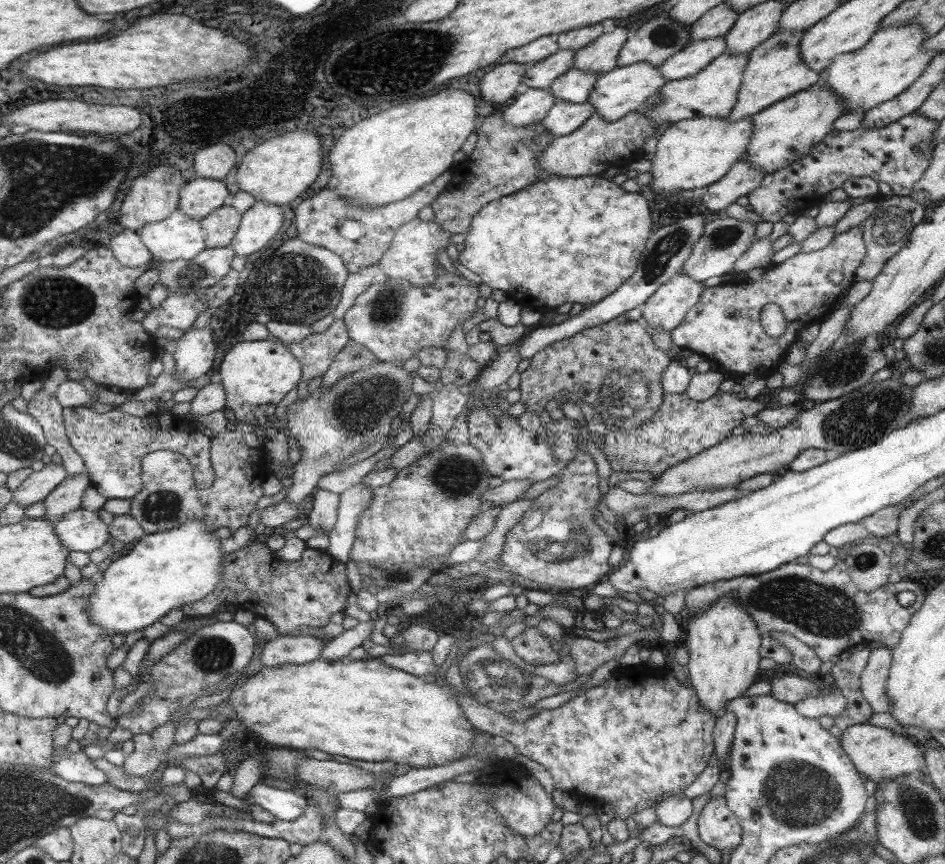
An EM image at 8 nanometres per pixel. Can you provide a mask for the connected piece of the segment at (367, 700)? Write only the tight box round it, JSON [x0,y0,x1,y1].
[224,656,475,767]

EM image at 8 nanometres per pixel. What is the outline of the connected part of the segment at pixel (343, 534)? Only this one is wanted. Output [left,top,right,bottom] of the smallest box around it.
[326,481,374,563]

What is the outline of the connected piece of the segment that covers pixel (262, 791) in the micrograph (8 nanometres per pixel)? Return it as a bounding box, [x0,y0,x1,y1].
[246,782,310,821]

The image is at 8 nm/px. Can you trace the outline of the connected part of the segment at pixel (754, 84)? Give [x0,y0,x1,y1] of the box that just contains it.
[727,28,820,121]

